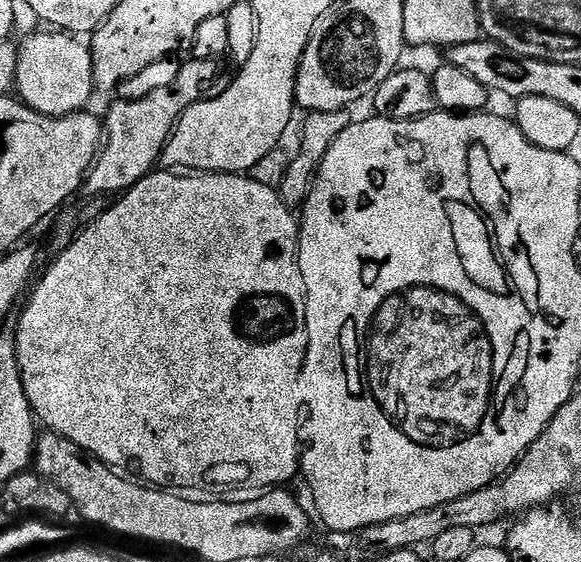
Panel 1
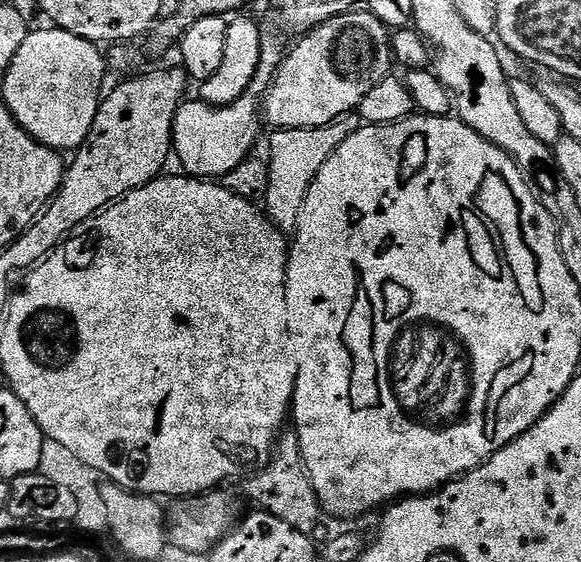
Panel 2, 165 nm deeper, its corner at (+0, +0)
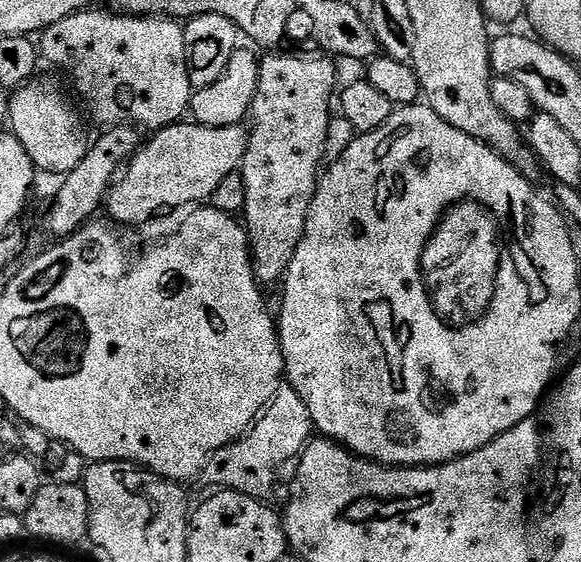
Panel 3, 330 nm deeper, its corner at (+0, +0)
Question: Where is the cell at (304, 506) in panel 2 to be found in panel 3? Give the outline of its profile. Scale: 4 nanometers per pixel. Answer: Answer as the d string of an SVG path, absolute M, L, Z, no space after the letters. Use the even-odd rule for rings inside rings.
M282 384L248 431L235 442L220 447L209 455L204 469L199 473L198 481L200 480L202 485L210 486L209 488L214 490L232 491L256 499L269 499L268 496L276 484L276 474L280 462L286 462L290 459L293 461L303 451L313 434L312 419L306 404L291 385Z

